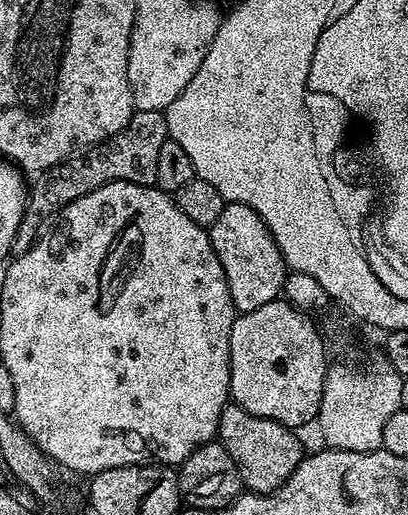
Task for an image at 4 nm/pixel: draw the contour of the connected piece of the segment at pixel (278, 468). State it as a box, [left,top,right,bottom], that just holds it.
[217,404,304,494]

